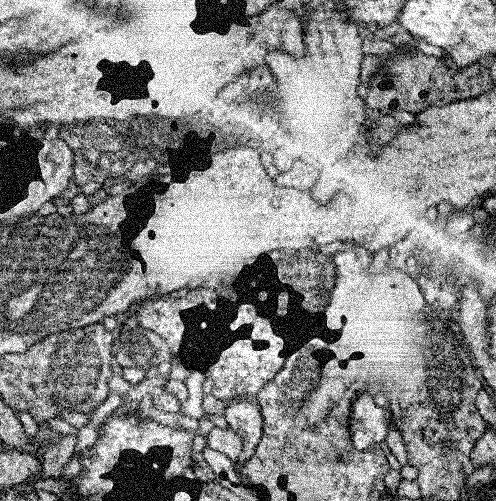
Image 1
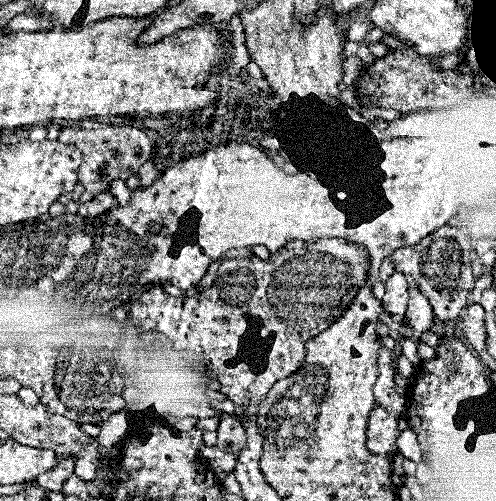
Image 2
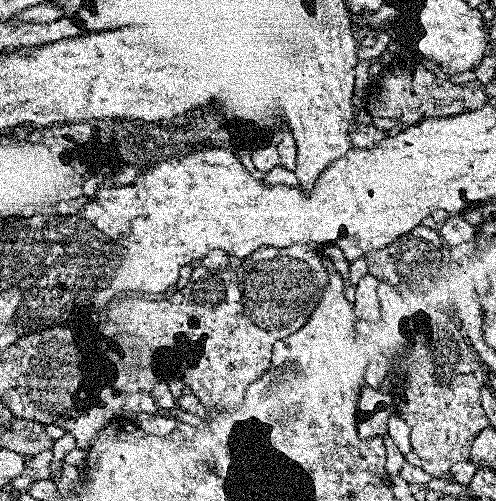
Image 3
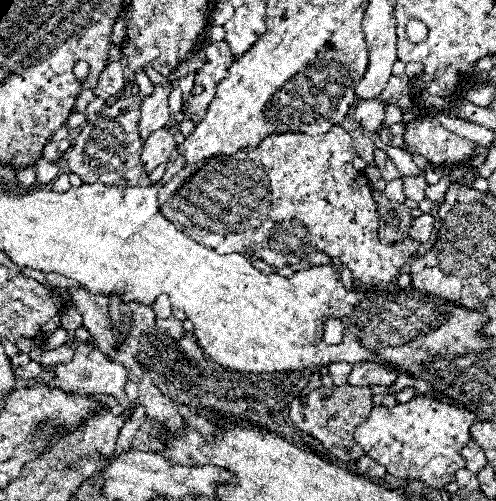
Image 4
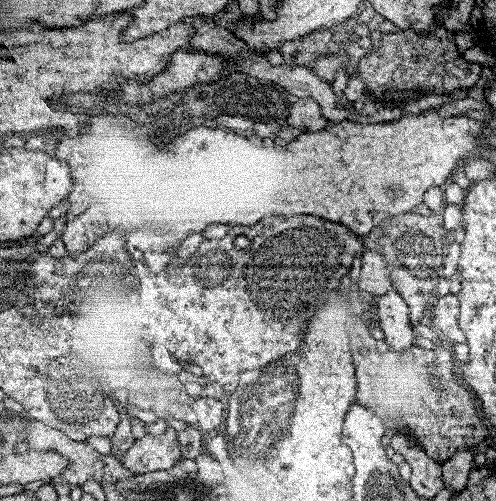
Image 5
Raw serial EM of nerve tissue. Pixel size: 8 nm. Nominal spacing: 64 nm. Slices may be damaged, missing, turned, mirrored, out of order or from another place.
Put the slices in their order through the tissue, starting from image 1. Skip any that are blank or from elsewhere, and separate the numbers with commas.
1, 3, 2, 4, 5

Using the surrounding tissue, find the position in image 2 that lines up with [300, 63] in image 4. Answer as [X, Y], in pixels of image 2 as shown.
[319, 441]

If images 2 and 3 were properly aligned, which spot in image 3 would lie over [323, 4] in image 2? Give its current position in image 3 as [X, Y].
[331, 14]

